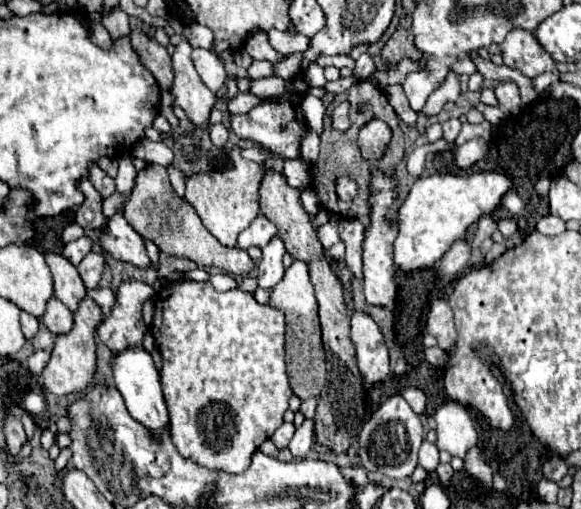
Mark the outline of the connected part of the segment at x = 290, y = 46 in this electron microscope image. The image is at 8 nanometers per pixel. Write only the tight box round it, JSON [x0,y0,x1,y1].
[267,29,309,55]

